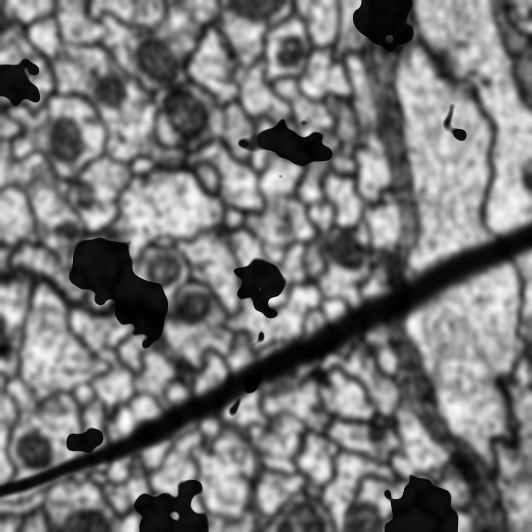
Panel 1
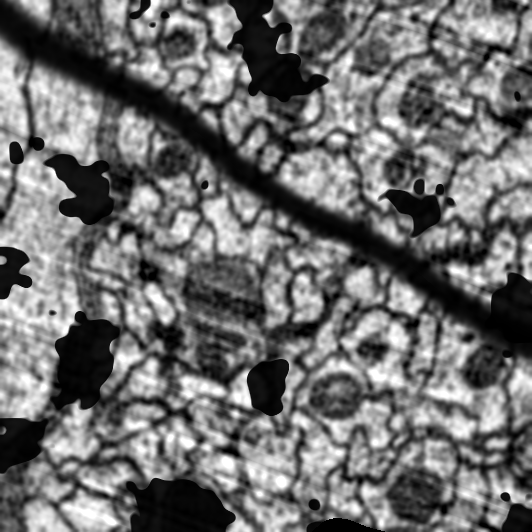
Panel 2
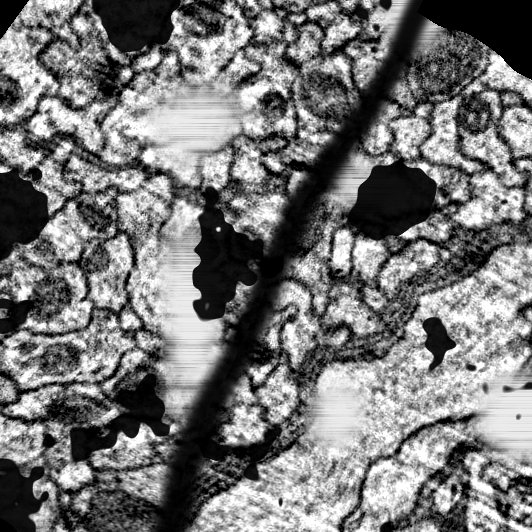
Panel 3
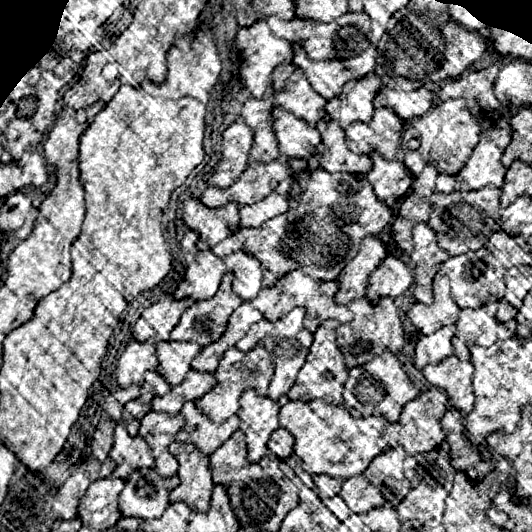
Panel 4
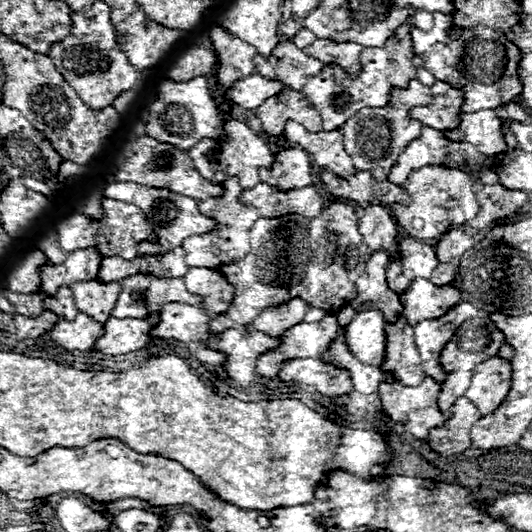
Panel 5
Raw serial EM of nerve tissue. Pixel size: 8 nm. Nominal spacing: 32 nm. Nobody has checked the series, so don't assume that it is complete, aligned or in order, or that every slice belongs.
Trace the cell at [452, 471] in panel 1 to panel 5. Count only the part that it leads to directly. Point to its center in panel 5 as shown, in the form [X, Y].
[454, 438]

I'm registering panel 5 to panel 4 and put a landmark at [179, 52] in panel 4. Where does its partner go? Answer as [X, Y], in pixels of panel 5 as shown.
[370, 473]

